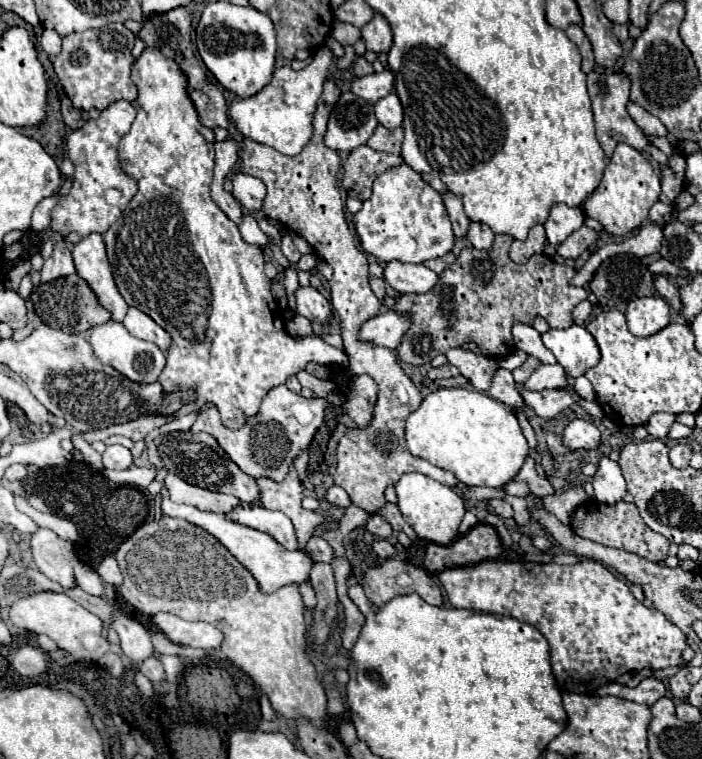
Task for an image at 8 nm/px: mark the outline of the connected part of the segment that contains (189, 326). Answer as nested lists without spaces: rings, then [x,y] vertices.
[[[147,48],[133,64],[131,80],[139,90],[137,118],[119,144],[119,164],[127,176],[137,180],[137,194],[123,210],[123,216],[105,232],[113,278],[129,306],[149,314],[173,336],[167,366],[163,368],[159,382],[163,384],[165,392],[197,392],[197,398],[185,404],[173,418],[213,402],[221,412],[223,424],[237,430],[249,416],[257,414],[263,396],[273,386],[283,384],[309,362],[337,364],[347,368],[349,358],[345,352],[325,344],[319,336],[293,340],[287,334],[277,302],[271,296],[271,280],[263,270],[265,260],[261,248],[247,244],[241,238],[237,224],[233,224],[233,220],[229,220],[209,196],[209,186],[213,180],[215,136],[209,128],[199,124],[193,102],[185,90],[187,78],[179,66],[165,58],[159,50]]]

